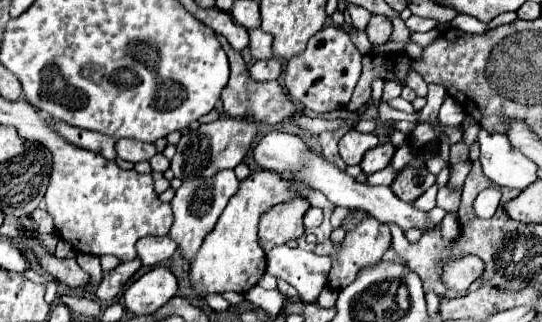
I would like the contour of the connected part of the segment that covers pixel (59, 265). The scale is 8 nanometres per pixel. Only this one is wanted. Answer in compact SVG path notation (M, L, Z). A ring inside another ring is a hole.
M27 236L19 238L19 242L21 242L23 246L27 246L27 248L31 248L31 250L35 250L35 254L37 254L41 266L45 268L45 272L51 274L53 278L57 278L59 282L67 284L69 288L87 286L87 284L91 282L89 274L79 268L79 264L77 264L75 258L63 258L63 260L59 260L59 258L47 254L47 252L41 248L41 244L39 244L37 240L27 238Z

